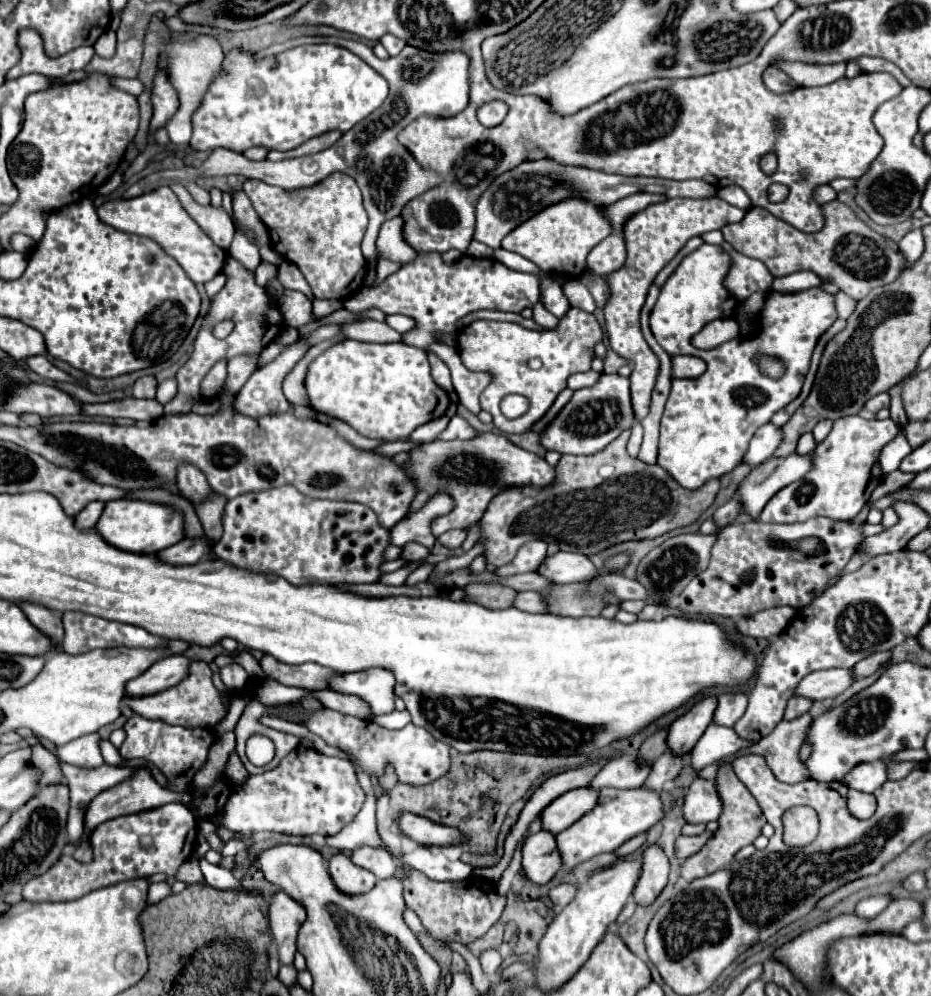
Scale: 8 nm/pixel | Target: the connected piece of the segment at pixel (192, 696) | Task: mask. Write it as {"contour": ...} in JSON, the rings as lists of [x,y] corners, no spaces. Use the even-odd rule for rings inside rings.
{"contour":[[[192,662],[188,676],[158,694],[152,696],[140,696],[140,698],[124,698],[126,704],[140,716],[148,720],[162,720],[172,726],[184,726],[184,728],[212,728],[216,726],[228,712],[230,706],[230,694],[220,694],[212,682],[212,673],[210,666],[206,662]]]}

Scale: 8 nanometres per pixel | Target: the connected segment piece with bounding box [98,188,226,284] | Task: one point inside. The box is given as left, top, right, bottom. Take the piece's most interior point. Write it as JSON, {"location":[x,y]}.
{"location":[158,215]}

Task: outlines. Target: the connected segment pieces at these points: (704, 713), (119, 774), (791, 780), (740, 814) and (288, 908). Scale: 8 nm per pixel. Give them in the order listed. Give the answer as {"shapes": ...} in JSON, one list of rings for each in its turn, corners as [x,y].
{"shapes":[[[[704,698],[690,712],[680,716],[670,726],[666,744],[668,744],[668,752],[672,756],[686,756],[696,746],[696,742],[700,740],[700,736],[712,722],[714,708],[716,708],[716,700]]],[[[62,764],[62,772],[66,776],[70,788],[70,816],[68,816],[68,840],[70,844],[84,842],[84,810],[88,802],[106,788],[112,788],[128,778],[132,778],[138,766],[108,766],[102,764],[94,770],[82,770],[70,764]]],[[[804,714],[794,722],[782,720],[772,734],[762,738],[756,746],[740,754],[762,754],[774,772],[774,776],[784,784],[798,784],[808,780],[810,774],[802,764],[798,752],[806,740],[806,734],[812,726],[812,716]]],[[[724,762],[720,768],[718,768],[718,776],[716,776],[716,790],[718,790],[718,796],[722,800],[722,814],[720,814],[720,820],[718,820],[718,830],[714,832],[714,836],[702,846],[700,852],[696,852],[694,856],[686,858],[684,864],[682,864],[682,878],[686,878],[688,882],[692,882],[694,878],[702,878],[702,876],[708,876],[724,866],[728,866],[734,858],[734,854],[752,844],[758,836],[760,836],[760,830],[762,826],[766,824],[766,818],[760,810],[760,804],[756,798],[752,798],[750,790],[738,782],[738,776],[732,772],[732,764]]],[[[278,890],[268,906],[270,918],[270,932],[278,946],[280,964],[294,966],[294,952],[296,952],[296,936],[306,920],[306,910],[298,906],[286,892]]]]}

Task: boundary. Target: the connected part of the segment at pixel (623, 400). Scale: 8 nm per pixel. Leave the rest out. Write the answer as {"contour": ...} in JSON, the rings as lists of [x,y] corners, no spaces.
{"contour":[[[602,374],[590,388],[576,390],[564,410],[544,428],[540,444],[560,454],[596,454],[606,448],[622,430],[634,424],[630,406],[630,382],[620,374]]]}

